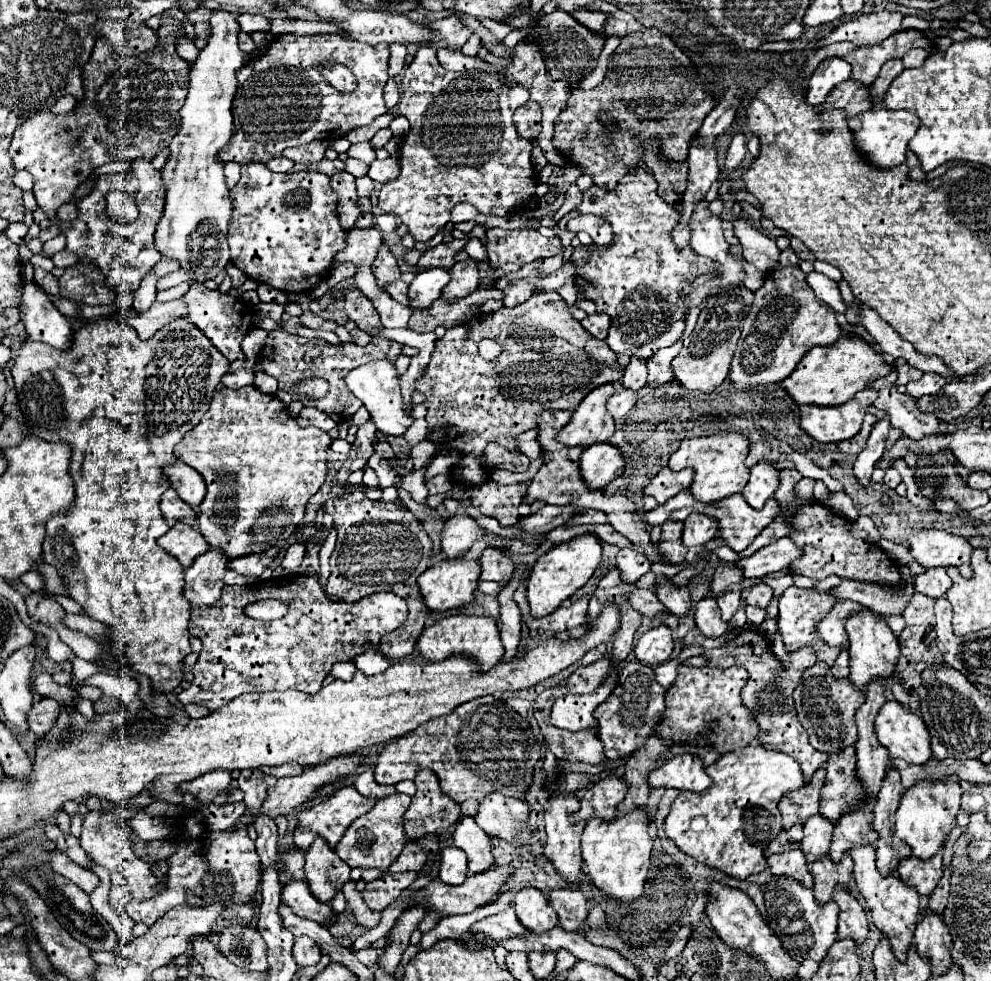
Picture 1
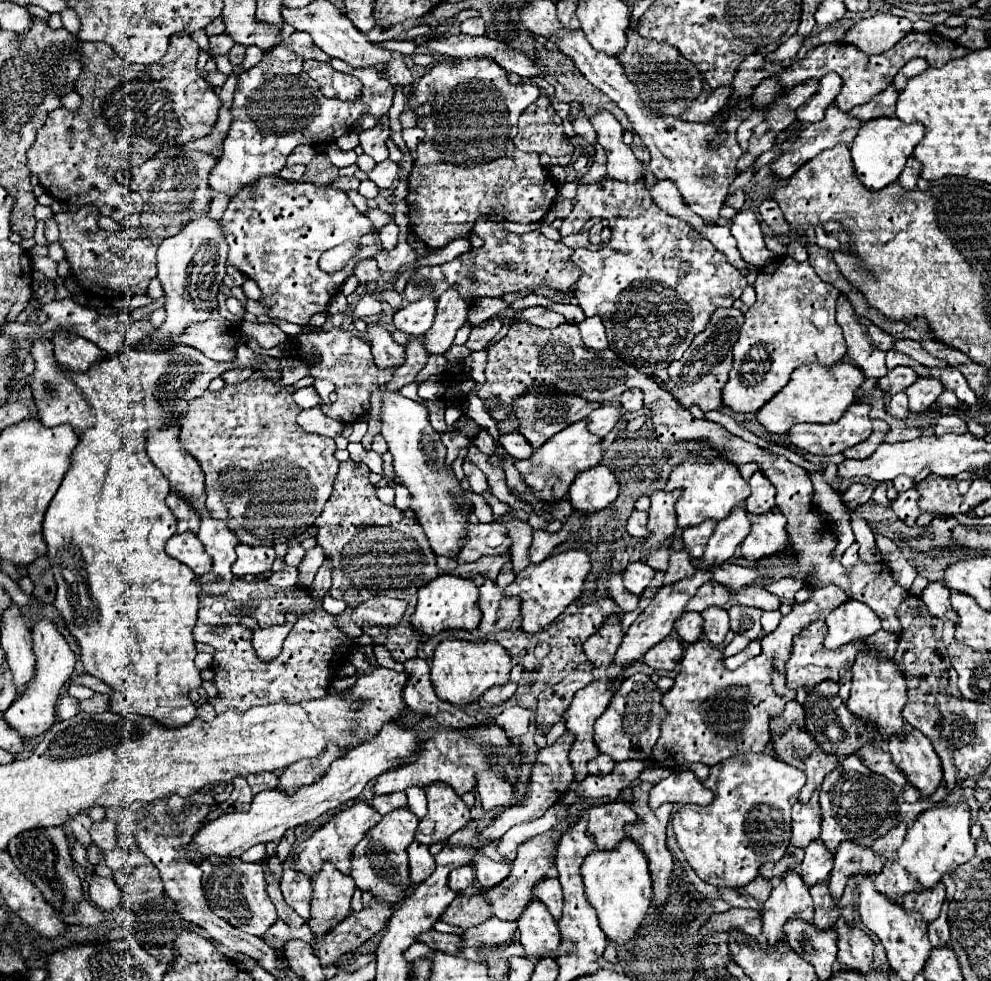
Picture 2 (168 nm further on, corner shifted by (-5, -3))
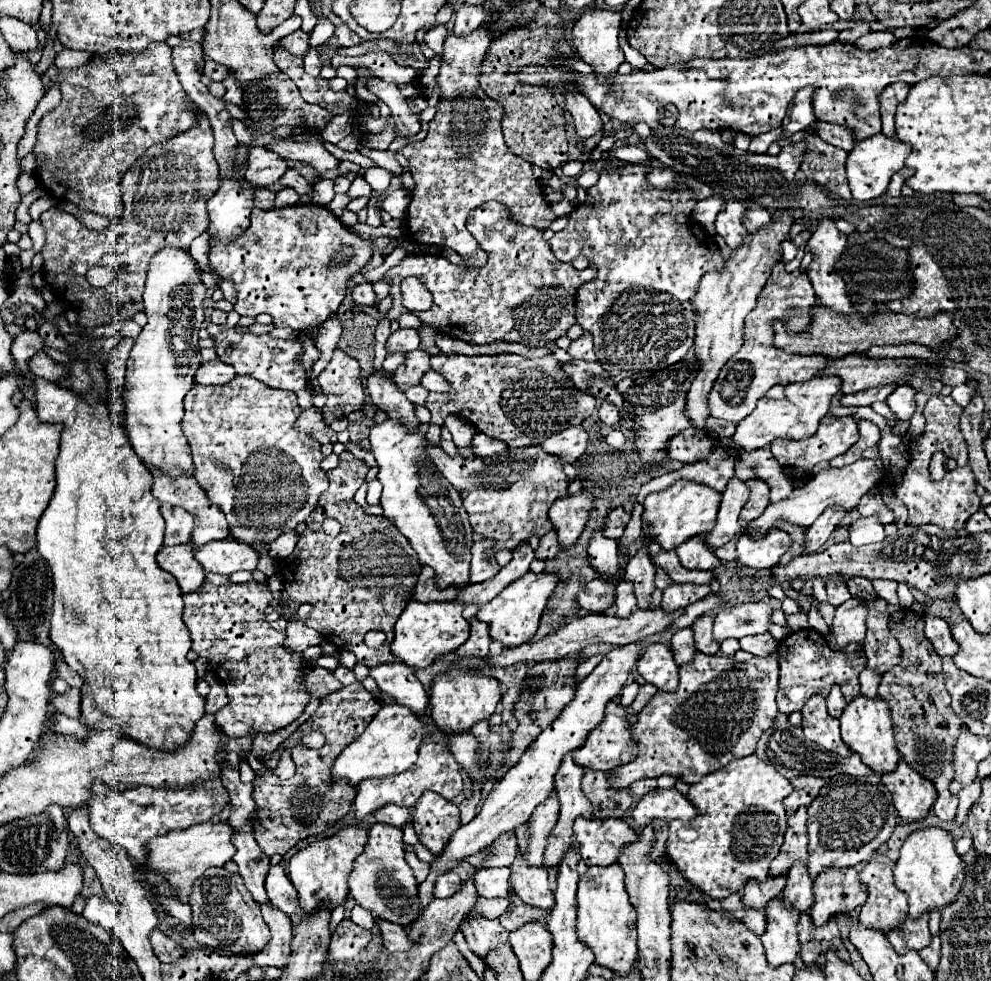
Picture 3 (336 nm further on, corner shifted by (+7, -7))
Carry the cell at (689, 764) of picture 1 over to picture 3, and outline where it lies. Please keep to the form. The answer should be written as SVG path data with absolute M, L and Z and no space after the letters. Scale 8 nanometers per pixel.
M655 788L637 802L633 810L633 820L637 822L637 826L643 828L653 818L661 820L679 818L687 822L695 818L695 814L697 814L695 806L691 806L687 796L683 796L677 788L667 788L667 790Z

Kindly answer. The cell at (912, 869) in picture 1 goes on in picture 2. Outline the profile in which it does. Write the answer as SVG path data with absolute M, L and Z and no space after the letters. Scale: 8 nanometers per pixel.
M939 882L935 890L923 890L919 894L907 894L903 898L903 908L905 910L915 910L923 916L923 922L933 922L939 916L941 904L945 900L945 886Z

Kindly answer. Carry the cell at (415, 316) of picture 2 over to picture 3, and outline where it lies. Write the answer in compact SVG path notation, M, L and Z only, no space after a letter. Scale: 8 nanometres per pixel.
M397 328L391 332L387 340L387 350L389 352L409 352L419 346L419 334L415 328Z

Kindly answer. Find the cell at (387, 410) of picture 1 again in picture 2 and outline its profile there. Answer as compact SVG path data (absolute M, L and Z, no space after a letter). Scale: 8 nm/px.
M383 392L383 438L393 456L395 484L405 486L411 496L411 510L417 516L417 522L423 526L431 550L437 556L447 556L459 560L457 554L467 542L467 522L473 502L463 496L459 480L451 476L445 468L447 448L441 442L439 434L431 428L427 418L427 408L415 400L401 396L399 392Z

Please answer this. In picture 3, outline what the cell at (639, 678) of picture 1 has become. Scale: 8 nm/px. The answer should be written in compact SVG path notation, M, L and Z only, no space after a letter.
M611 700L607 704L603 722L595 726L595 730L591 730L591 738L587 738L587 742L573 752L573 760L585 768L603 770L603 772L609 772L619 764L631 762L637 756L637 742L631 736L629 716L631 716L631 706L621 706L617 700Z

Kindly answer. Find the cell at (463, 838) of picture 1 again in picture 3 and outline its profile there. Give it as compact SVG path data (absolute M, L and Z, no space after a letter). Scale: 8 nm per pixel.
M481 868L473 876L479 896L485 898L505 898L509 892L509 868Z

